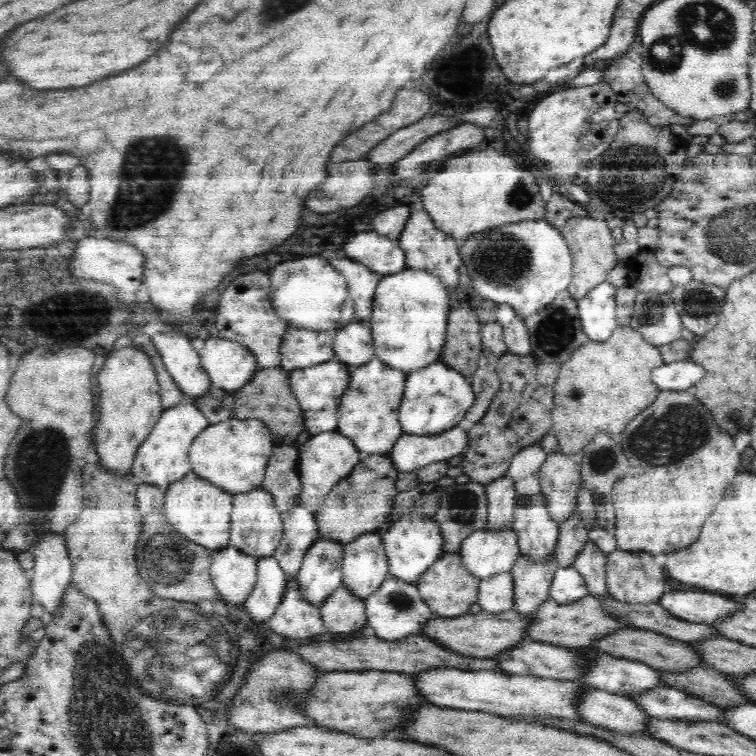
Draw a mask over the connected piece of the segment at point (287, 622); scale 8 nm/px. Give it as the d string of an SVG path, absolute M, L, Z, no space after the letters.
M288 577L286 592L271 619L270 629L286 639L300 638L308 642L325 633L320 609L304 601L295 577Z

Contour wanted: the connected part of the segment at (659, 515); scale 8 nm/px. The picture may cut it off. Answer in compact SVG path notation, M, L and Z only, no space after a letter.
M661 390L655 400L652 406L648 406L626 426L624 434L618 436L618 442L622 444L624 454L628 457L629 467L627 473L615 482L609 499L614 504L616 513L614 531L618 549L659 555L696 542L706 518L722 500L730 482L743 470L743 462L741 450L735 447L734 437L720 432L714 417L697 400L693 391Z

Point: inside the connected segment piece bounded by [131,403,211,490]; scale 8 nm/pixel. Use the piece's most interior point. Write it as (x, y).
(162, 458)

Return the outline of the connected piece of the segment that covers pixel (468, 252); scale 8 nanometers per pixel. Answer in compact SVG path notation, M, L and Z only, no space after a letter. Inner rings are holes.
M546 219L540 220L523 220L517 223L512 223L509 225L495 226L492 229L481 230L480 233L474 233L474 236L465 240L460 247L460 256L462 256L463 265L466 266L472 282L476 284L474 290L478 292L478 295L483 298L483 300L492 300L494 303L498 304L510 304L516 311L516 314L520 318L526 318L532 316L532 314L537 314L540 310L554 301L558 293L562 293L563 290L567 290L570 286L572 275L573 275L573 258L571 255L571 250L568 248L568 243L564 238L564 235L555 226L552 226Z

